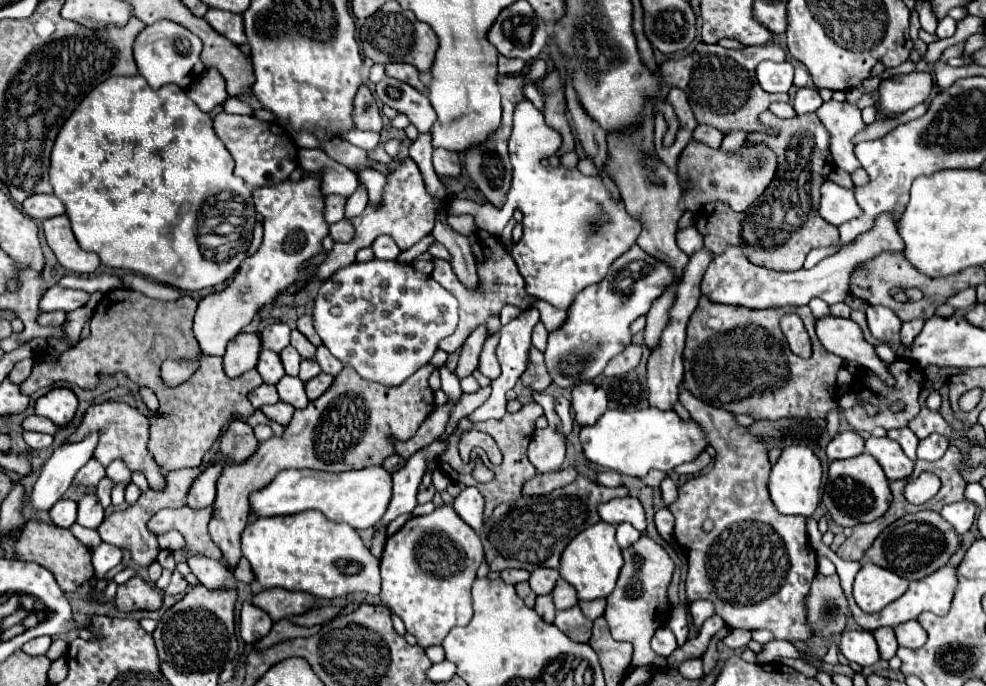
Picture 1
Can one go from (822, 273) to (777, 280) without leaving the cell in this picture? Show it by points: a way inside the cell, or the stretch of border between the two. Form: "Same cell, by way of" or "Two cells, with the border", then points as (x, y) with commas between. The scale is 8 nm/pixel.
Same cell, by way of (799, 277)

